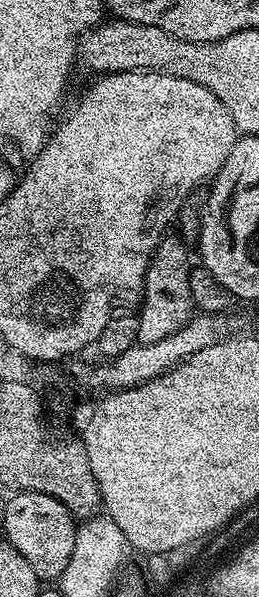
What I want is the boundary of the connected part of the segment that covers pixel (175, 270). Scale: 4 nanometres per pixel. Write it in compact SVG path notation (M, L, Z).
M177 237L162 239L161 244L155 249L145 274L145 286L140 292L141 311L139 310L137 315L140 342L163 341L163 337L171 337L171 333L183 329L183 325L187 325L193 318L195 308L189 280L189 251L190 248Z

